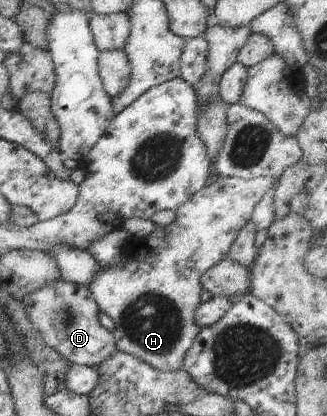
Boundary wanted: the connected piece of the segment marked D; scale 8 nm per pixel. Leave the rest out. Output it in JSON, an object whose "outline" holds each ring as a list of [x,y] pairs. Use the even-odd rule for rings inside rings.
{"outline":[[[61,278],[20,300],[29,321],[39,331],[43,341],[69,364],[96,368],[117,351],[115,337],[101,326],[98,320],[99,306],[85,285],[75,285]]]}

